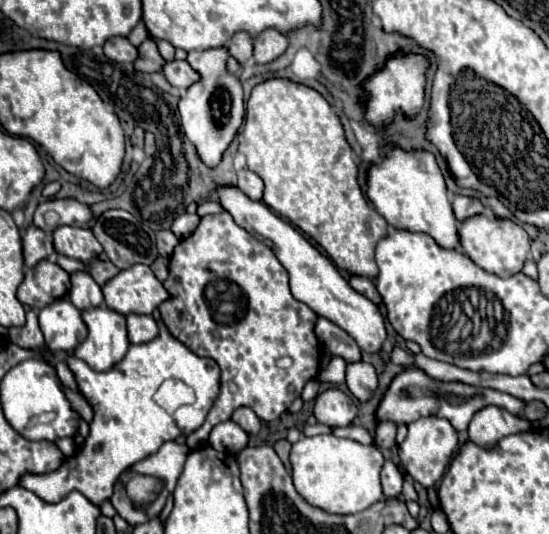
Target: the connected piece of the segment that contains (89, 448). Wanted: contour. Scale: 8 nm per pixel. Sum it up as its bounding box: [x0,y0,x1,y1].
[21,323,219,505]

